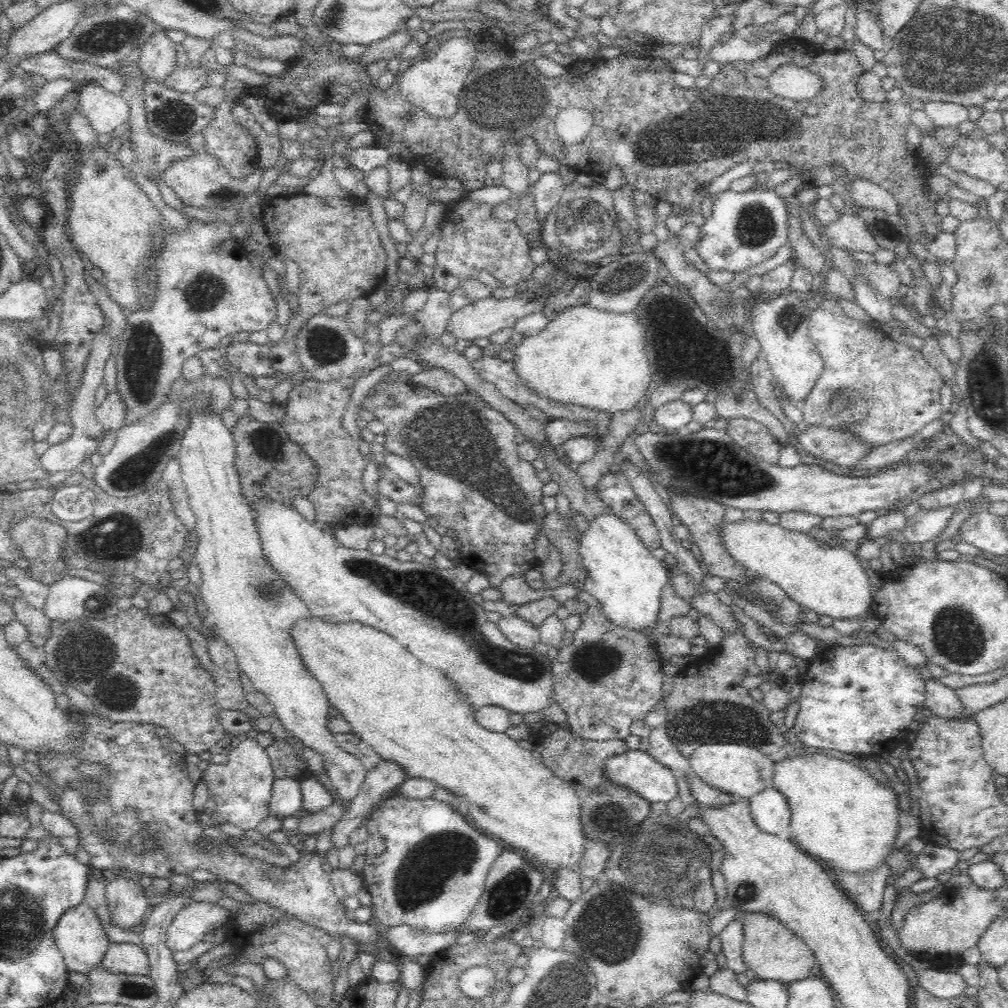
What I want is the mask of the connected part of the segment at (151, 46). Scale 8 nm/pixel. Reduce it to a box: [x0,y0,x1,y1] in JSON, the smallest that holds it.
[134,31,177,83]

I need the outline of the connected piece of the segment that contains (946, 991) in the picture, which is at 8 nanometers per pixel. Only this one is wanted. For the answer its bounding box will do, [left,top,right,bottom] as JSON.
[917,969,967,998]

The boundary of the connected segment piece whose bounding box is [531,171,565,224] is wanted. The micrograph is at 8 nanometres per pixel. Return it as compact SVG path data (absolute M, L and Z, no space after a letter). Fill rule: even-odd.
M556 172L543 173L538 180L532 184L531 194L535 200L535 208L540 216L540 223L545 222L548 212L559 202L565 184L561 175ZM557 172L557 173L556 173Z

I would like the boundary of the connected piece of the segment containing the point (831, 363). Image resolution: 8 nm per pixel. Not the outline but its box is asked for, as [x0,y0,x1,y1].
[799,295,943,448]

